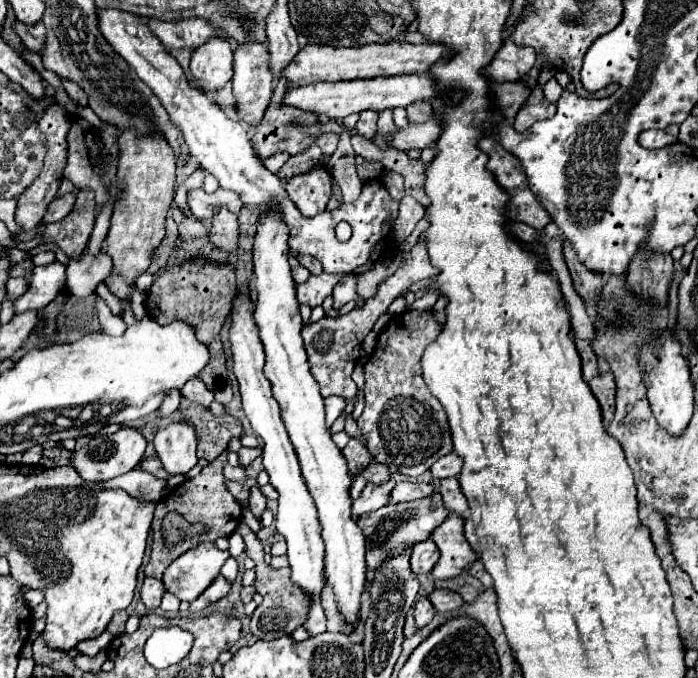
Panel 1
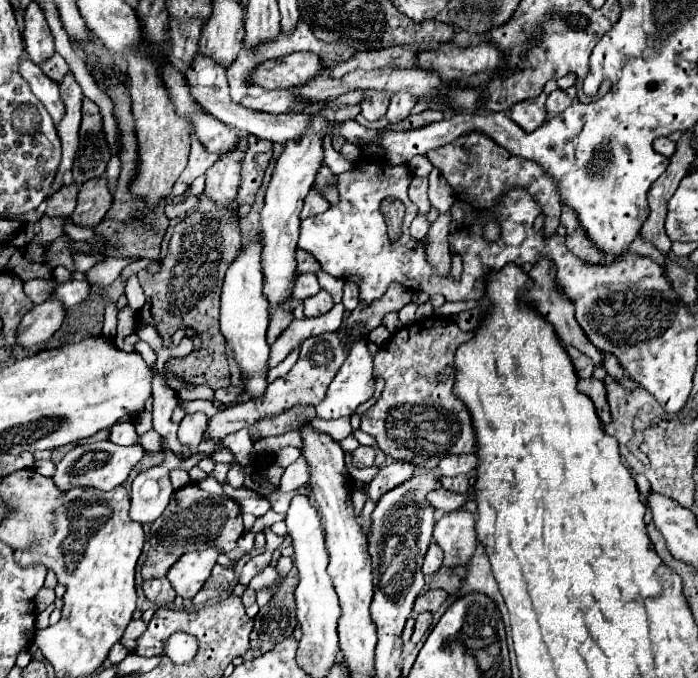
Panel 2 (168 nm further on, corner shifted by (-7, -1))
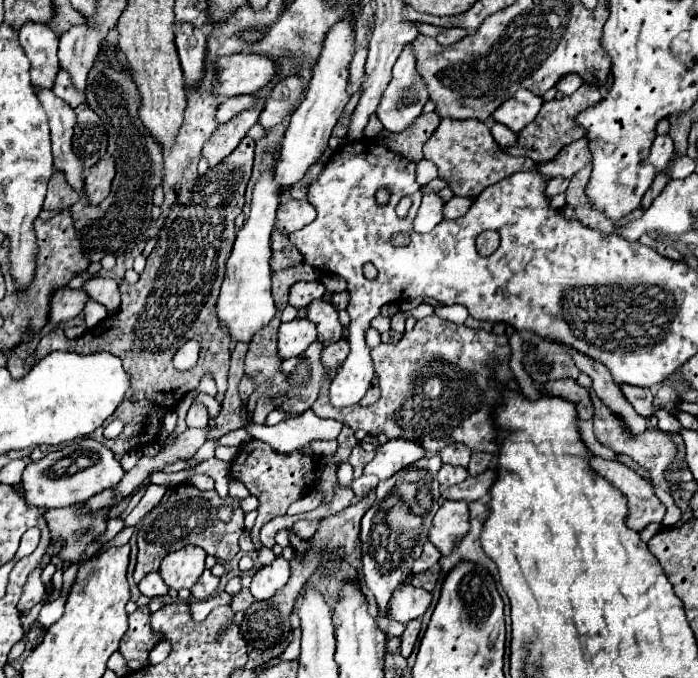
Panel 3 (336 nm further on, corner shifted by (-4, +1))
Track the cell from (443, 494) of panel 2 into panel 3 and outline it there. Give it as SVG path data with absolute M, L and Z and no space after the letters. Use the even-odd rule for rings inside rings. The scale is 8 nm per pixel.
M489 469L477 477L467 477L459 485L451 485L447 491L441 491L441 497L447 501L479 501L489 493L491 483L495 481L495 471Z

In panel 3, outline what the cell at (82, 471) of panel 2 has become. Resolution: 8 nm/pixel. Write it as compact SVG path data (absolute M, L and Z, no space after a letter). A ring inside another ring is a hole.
M77 439L71 445L51 451L41 461L29 463L23 471L25 499L35 507L67 507L73 503L85 503L89 497L101 493L103 489L115 487L125 475L115 455L95 439Z

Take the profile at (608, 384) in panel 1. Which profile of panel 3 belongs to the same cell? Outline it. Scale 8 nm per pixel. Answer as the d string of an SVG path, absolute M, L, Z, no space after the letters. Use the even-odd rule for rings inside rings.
M575 379L549 381L549 383L545 383L545 389L553 395L559 395L563 399L569 399L569 401L577 403L577 411L579 411L581 421L591 421L593 419L593 403L591 403L591 397L589 397L589 389L579 385Z

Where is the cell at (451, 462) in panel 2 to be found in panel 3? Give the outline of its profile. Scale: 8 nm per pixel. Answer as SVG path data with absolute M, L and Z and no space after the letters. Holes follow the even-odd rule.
M451 445L451 447L445 447L439 455L441 455L443 463L449 463L449 465L459 465L459 467L467 467L469 457L471 457L471 451L469 451L467 447Z

